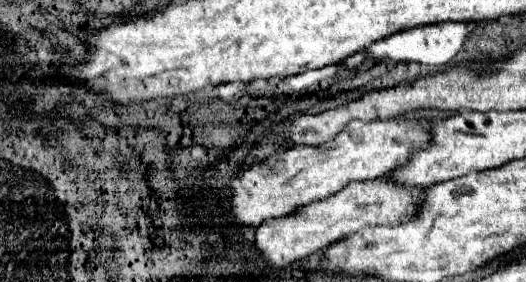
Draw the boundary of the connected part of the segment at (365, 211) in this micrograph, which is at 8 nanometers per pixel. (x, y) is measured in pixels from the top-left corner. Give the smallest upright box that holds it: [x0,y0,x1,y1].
[256,176,424,266]

